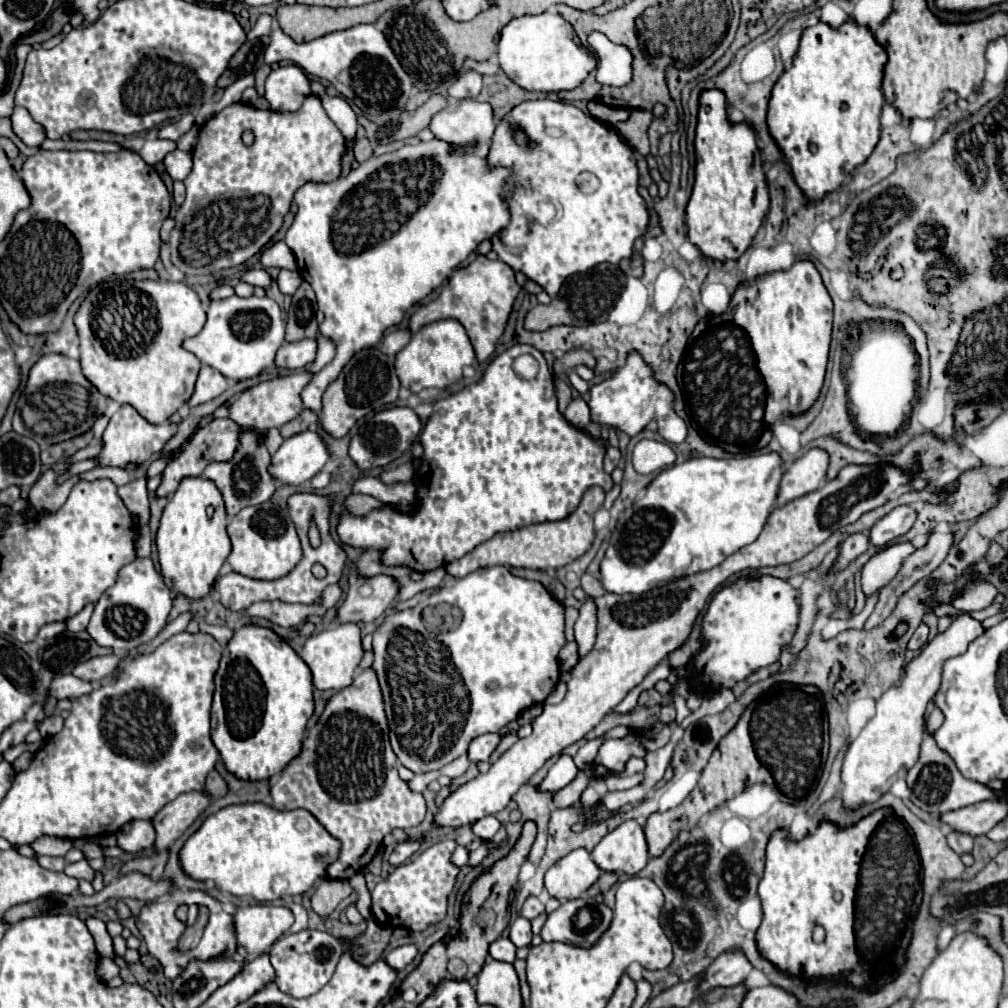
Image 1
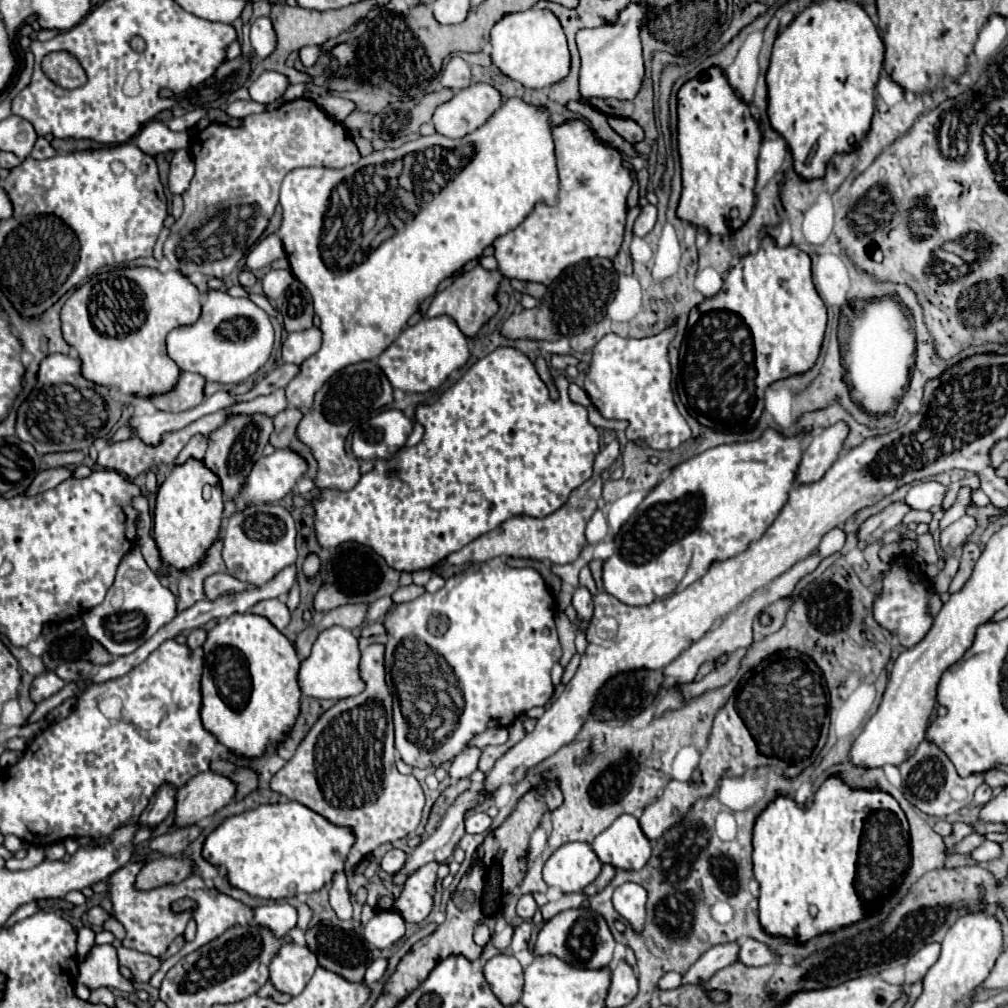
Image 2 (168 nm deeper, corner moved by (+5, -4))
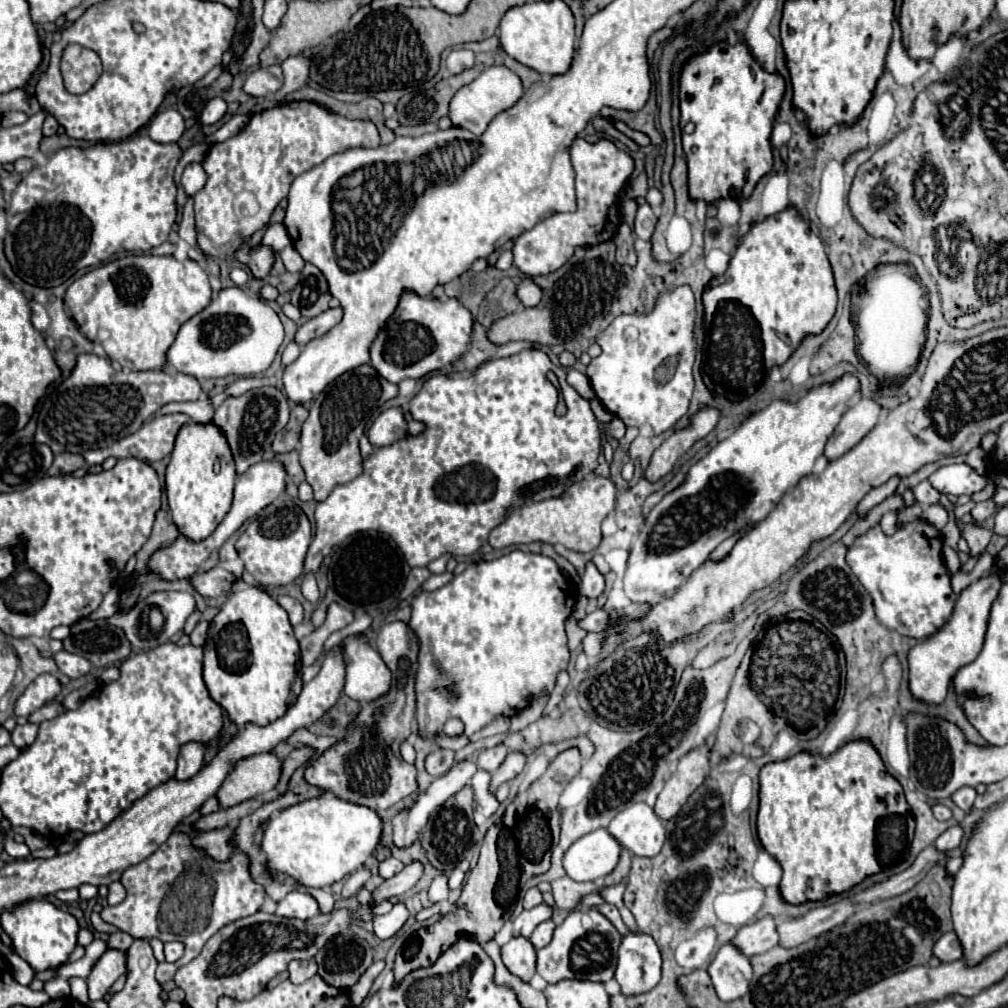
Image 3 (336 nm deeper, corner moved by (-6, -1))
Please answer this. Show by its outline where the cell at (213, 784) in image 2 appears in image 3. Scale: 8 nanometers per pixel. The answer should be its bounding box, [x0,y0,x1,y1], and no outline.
[218,754,282,808]

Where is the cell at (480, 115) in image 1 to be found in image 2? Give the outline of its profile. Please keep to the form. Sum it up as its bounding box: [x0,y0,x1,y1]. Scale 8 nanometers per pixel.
[433,83,501,137]

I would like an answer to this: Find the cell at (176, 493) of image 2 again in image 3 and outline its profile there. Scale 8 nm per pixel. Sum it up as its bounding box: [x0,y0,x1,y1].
[166,422,236,542]

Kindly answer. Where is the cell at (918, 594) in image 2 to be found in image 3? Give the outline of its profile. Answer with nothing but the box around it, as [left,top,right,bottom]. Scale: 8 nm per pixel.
[846,520,956,640]

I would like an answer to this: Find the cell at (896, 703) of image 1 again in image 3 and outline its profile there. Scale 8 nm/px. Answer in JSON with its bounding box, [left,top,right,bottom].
[908,568,1000,704]

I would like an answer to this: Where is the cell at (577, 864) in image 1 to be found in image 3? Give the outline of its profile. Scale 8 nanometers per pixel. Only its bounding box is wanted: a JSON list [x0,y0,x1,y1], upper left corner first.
[564,828,620,882]

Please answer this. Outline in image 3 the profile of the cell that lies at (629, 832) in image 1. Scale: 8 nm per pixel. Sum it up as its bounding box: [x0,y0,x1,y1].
[608,804,664,856]

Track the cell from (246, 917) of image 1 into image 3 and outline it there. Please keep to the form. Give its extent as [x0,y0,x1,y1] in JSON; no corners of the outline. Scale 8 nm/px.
[276,890,320,920]

